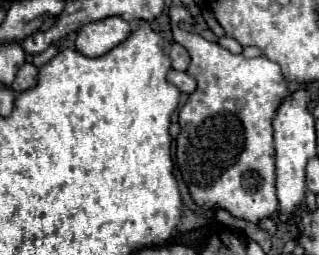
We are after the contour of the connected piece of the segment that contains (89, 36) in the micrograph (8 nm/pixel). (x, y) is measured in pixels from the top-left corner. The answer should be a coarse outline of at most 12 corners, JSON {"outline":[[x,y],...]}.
{"outline":[[120,16],[78,30],[76,50],[96,58],[124,42],[132,26]]}

